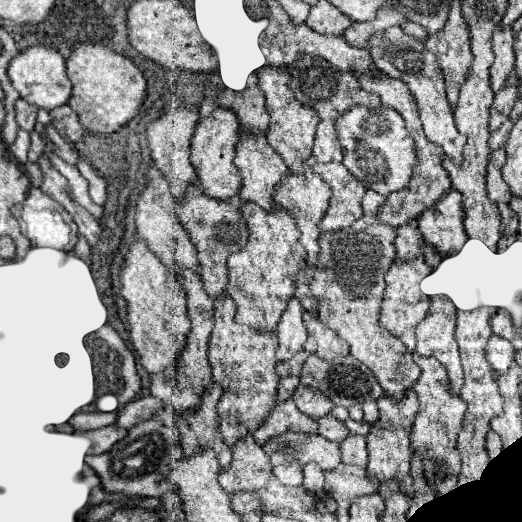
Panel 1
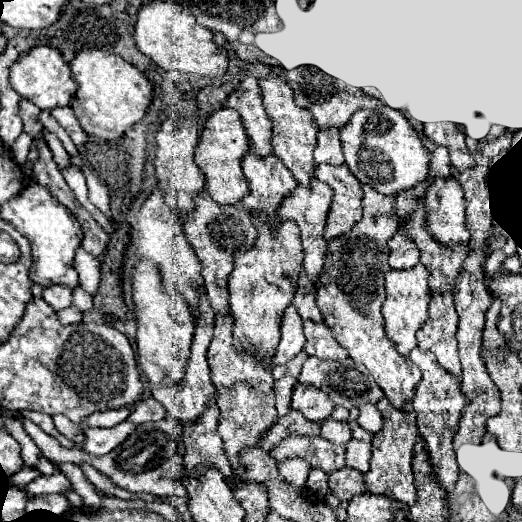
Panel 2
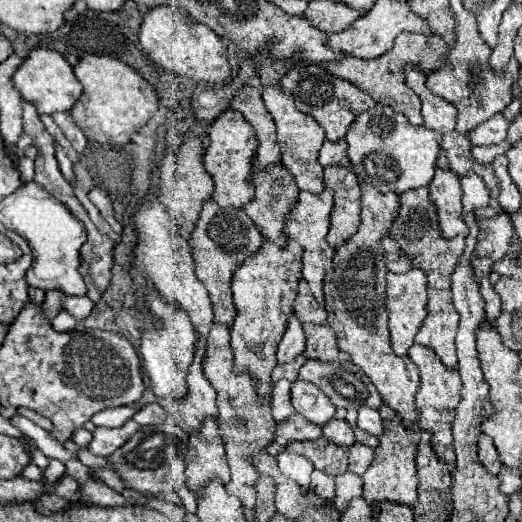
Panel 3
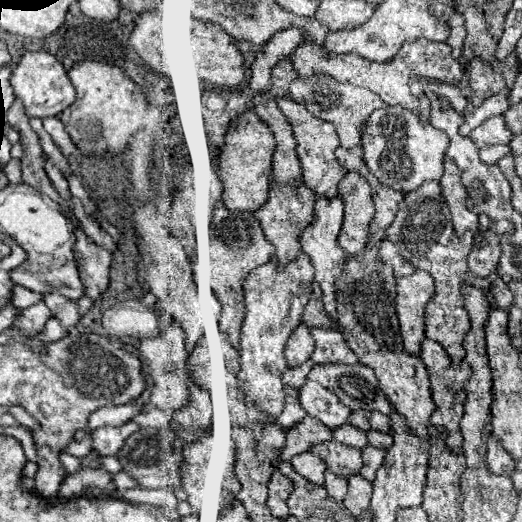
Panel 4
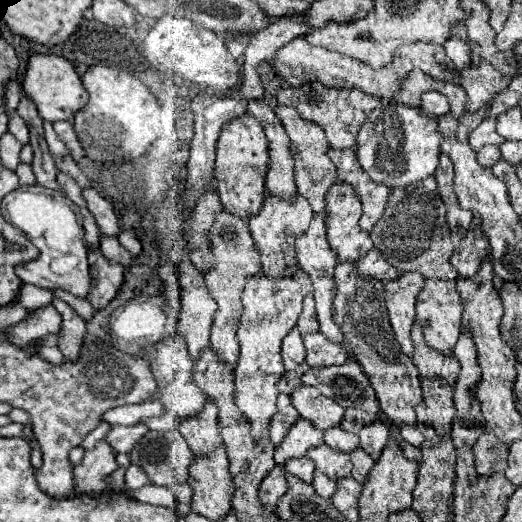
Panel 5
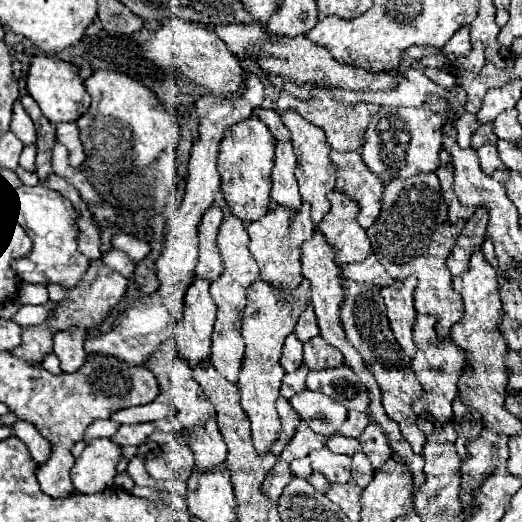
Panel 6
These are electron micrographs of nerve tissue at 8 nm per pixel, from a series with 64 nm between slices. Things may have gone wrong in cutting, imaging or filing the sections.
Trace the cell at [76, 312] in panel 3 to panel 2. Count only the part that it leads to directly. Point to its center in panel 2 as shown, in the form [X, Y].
[82, 301]

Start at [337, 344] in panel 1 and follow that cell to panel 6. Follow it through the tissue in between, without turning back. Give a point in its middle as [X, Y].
[318, 356]

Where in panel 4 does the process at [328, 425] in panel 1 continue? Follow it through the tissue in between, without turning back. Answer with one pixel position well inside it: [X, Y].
[350, 436]

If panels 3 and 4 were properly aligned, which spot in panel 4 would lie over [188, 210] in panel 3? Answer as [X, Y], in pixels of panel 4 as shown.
[183, 210]

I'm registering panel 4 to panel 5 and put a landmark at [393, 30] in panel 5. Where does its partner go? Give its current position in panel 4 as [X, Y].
[398, 30]

